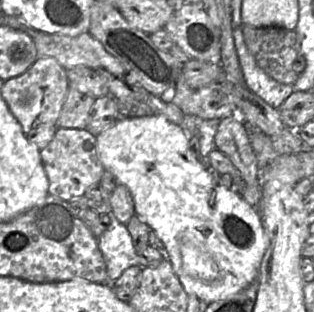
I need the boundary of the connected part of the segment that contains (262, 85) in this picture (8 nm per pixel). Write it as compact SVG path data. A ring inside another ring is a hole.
M242 27L232 30L236 52L246 86L265 103L274 108L294 92L292 85L281 84L269 77L257 64L244 42Z

